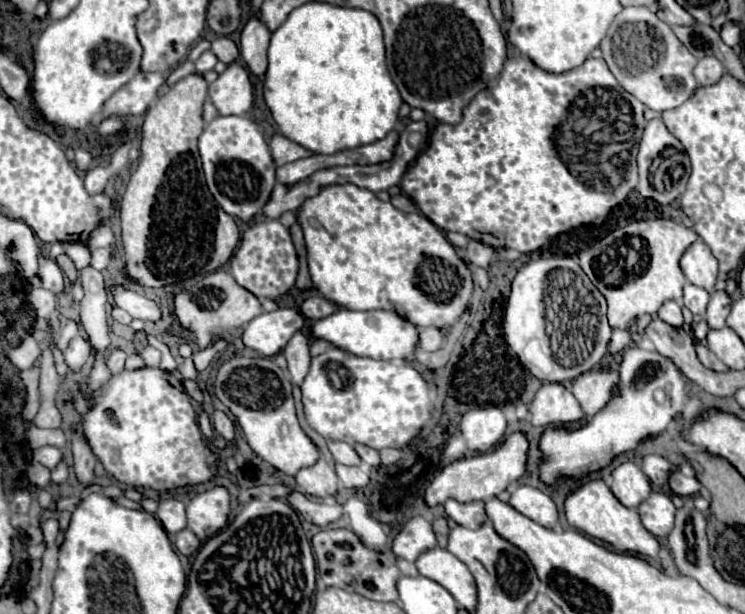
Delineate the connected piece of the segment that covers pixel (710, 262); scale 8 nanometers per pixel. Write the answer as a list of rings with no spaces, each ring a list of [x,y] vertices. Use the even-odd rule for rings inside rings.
[[[702,239],[694,241],[686,249],[680,265],[690,283],[704,287],[706,291],[714,289],[714,283],[718,277],[718,259],[712,255],[706,243],[702,243]]]

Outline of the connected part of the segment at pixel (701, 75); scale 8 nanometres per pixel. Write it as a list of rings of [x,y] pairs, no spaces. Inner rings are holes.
[[[714,55],[702,57],[694,67],[694,77],[700,85],[714,85],[720,81],[722,75],[724,75],[724,67],[722,63],[718,63],[718,59],[714,59]]]

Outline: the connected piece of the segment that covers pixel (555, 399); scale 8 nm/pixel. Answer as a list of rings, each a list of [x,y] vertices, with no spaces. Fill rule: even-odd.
[[[544,383],[536,391],[530,403],[530,415],[532,415],[532,425],[540,427],[572,423],[584,417],[574,395],[560,383]]]

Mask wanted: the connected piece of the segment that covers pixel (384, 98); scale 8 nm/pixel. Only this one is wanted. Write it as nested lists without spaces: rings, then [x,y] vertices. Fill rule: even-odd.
[[[308,1],[296,7],[272,33],[262,87],[264,101],[280,133],[304,149],[322,155],[384,139],[396,127],[398,109],[402,105],[402,97],[384,63],[384,41],[378,19],[364,9],[338,7],[322,1]]]

